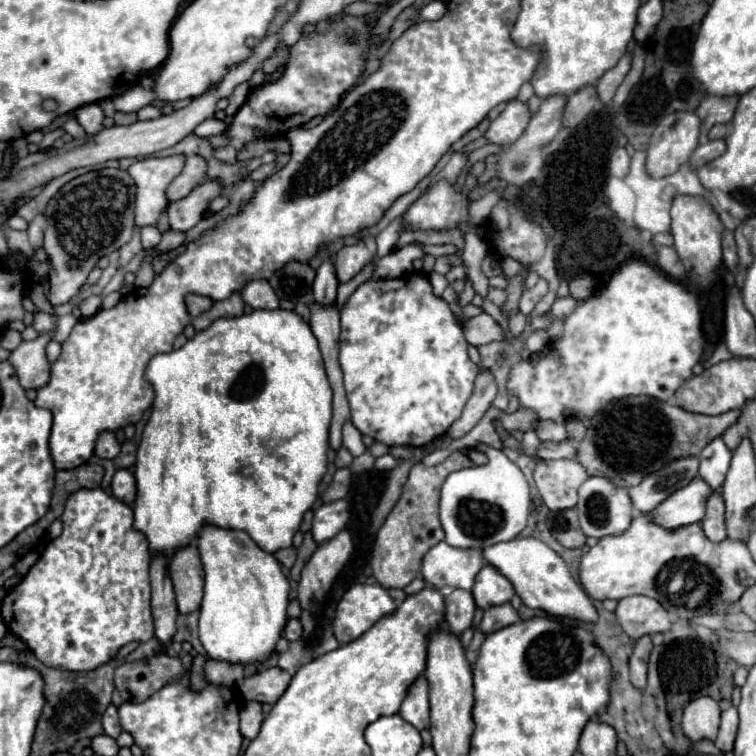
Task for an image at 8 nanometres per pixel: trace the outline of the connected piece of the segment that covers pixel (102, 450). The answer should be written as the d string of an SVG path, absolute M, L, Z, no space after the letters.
M102 433L100 437L98 437L98 441L96 441L96 451L94 451L100 459L114 459L114 457L118 457L118 453L120 453L120 445L118 445L118 441L116 441L116 437L114 437L114 433Z

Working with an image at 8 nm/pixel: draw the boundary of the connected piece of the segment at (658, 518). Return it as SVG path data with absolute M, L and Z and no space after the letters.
M696 477L692 485L678 489L676 493L672 493L672 497L662 501L652 511L652 517L656 523L668 529L698 523L704 519L704 501L708 501L708 493L712 493L712 489L704 485L704 479Z

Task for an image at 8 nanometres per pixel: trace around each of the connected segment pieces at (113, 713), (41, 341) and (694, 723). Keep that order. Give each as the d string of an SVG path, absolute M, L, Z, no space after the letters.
M110 705L106 711L104 711L104 717L102 717L102 727L104 727L104 733L112 739L116 739L120 733L122 733L122 727L120 727L120 721L118 721L118 709L114 705Z
M40 335L34 341L22 341L8 357L8 363L16 369L18 381L24 389L40 389L50 379L50 363L46 361L46 345L50 335Z
M698 697L686 709L682 717L682 731L690 741L716 739L720 727L720 705L712 697Z

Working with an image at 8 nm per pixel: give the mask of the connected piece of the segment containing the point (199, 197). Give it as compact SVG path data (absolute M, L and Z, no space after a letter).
M206 181L192 189L192 193L180 201L174 201L168 205L168 217L170 217L170 229L172 231L188 231L192 229L204 215L208 203L220 195L220 183L218 181Z

